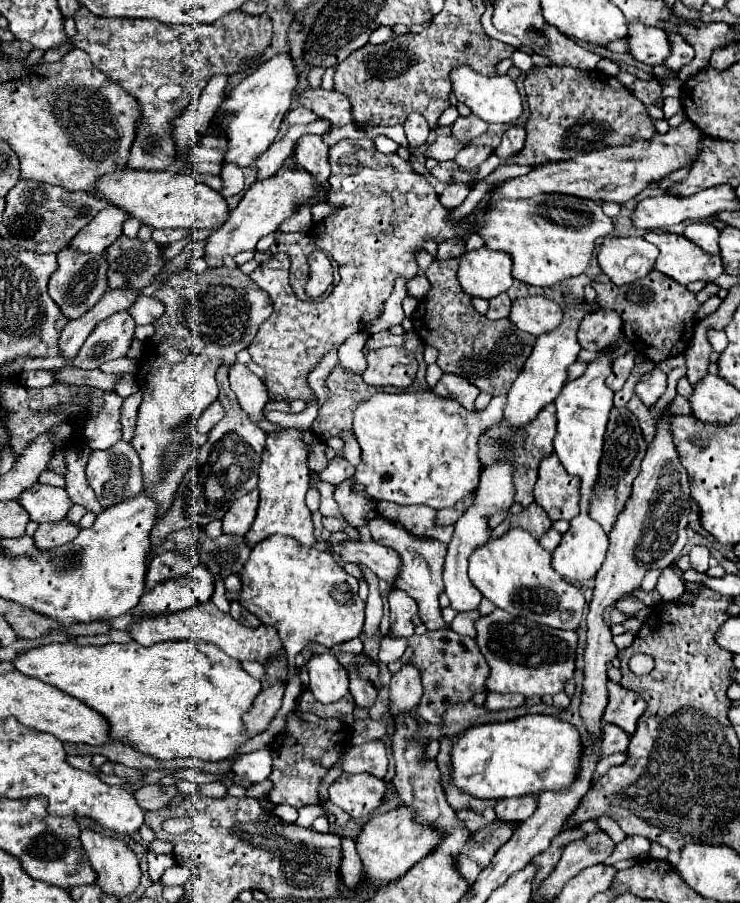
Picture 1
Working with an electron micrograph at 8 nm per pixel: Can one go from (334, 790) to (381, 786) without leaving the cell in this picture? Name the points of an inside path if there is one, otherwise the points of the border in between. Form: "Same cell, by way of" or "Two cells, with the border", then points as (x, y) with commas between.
Same cell, by way of (357, 782)

